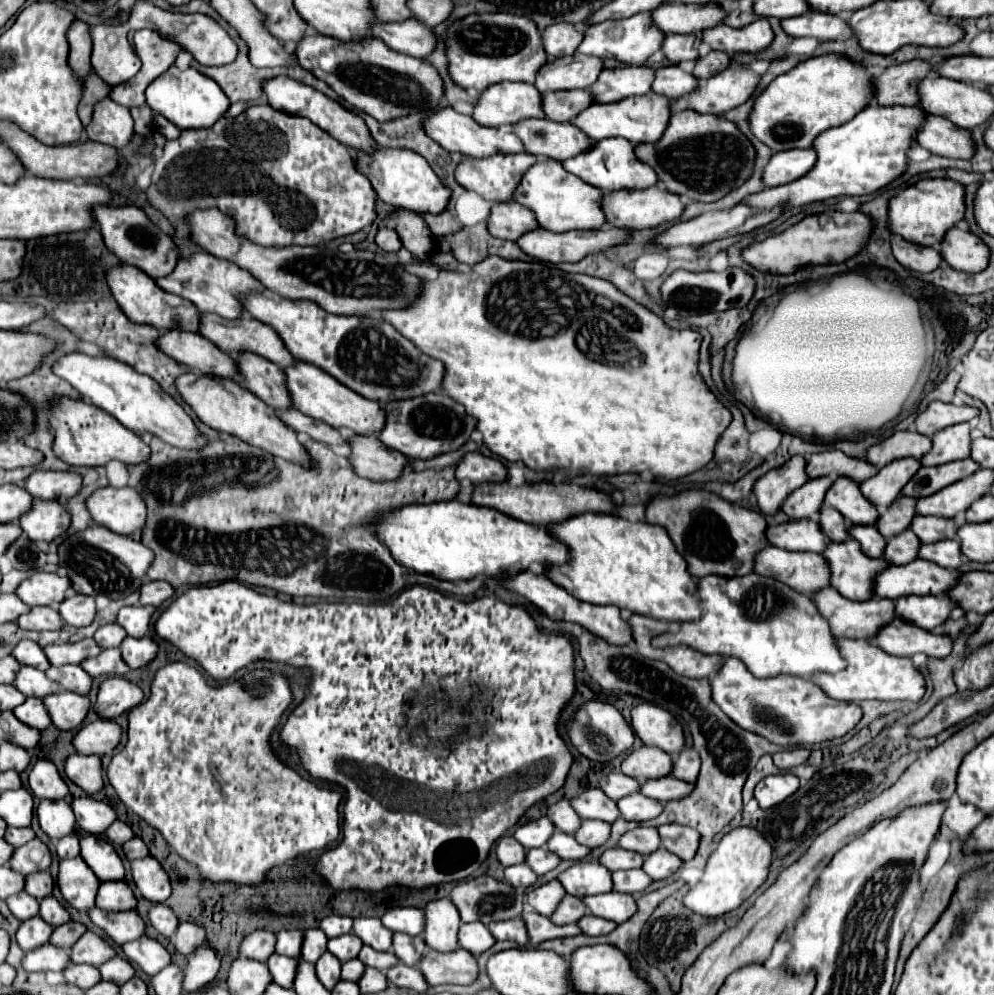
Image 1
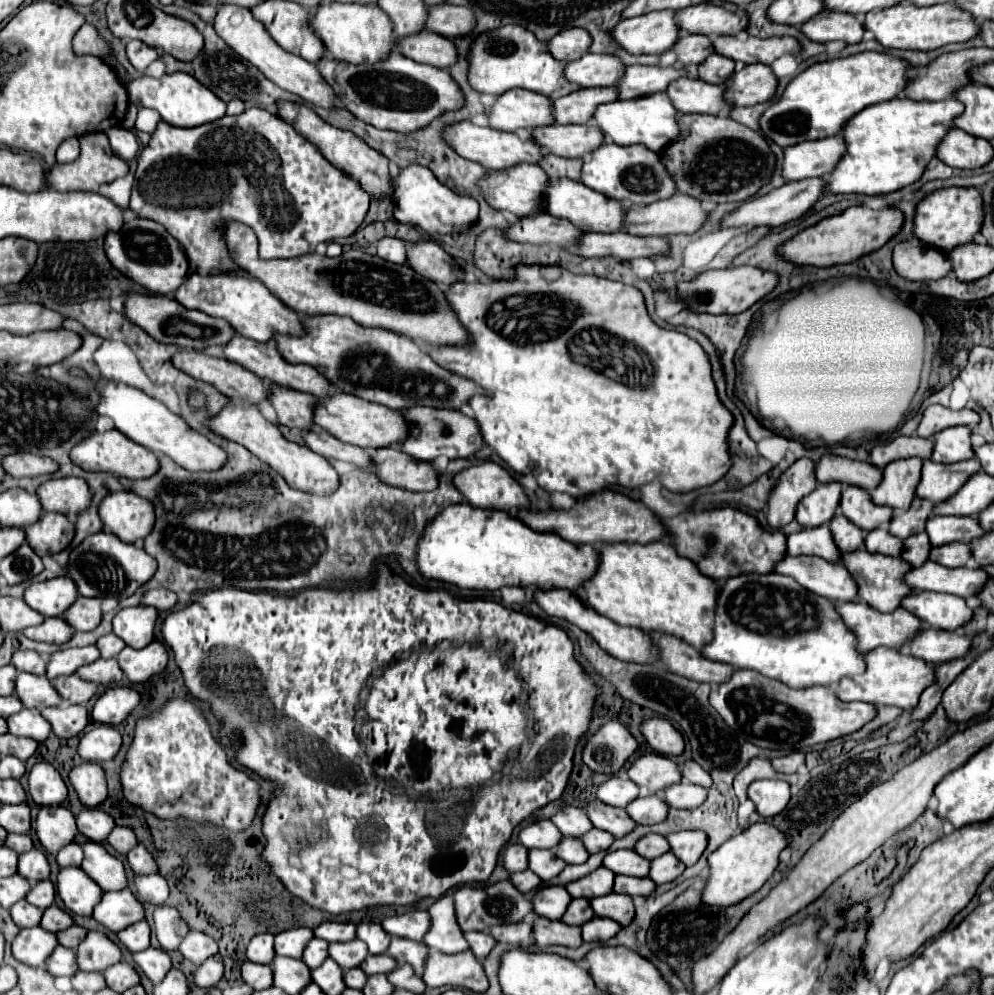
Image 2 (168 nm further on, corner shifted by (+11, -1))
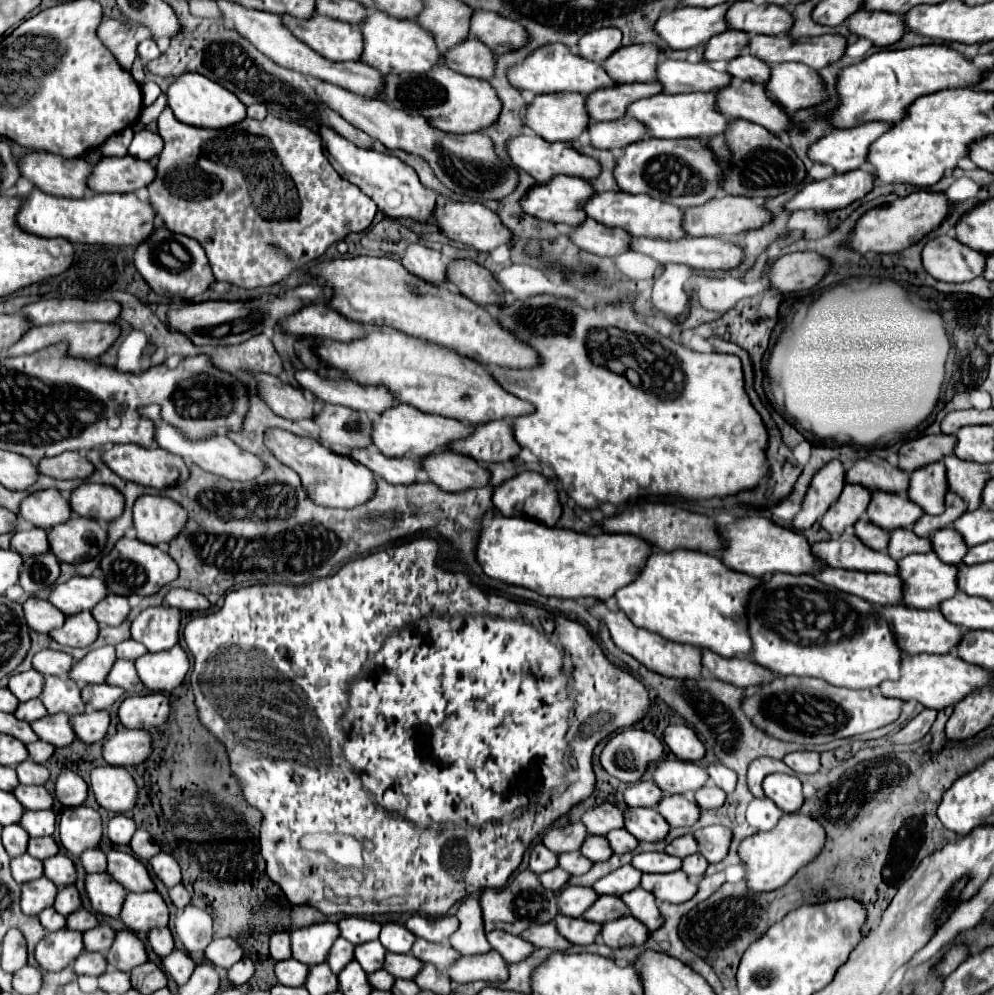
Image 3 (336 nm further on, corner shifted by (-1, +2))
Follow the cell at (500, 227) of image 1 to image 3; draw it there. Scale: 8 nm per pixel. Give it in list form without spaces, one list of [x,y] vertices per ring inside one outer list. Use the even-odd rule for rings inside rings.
[[[586,219],[568,233],[568,239],[582,251],[600,257],[614,257],[628,251],[626,241],[630,241],[630,235],[622,229],[612,229],[594,219]]]

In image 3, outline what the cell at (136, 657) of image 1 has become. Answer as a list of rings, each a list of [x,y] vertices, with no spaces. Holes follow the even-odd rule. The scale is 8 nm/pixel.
[[[174,645],[172,649],[158,651],[158,653],[146,653],[138,657],[134,663],[140,681],[150,691],[176,689],[190,667],[188,655],[180,645]]]

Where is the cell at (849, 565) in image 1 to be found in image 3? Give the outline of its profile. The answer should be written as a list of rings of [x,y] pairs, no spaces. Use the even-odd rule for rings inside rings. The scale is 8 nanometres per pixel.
[[[932,551],[900,559],[898,577],[902,579],[902,603],[914,609],[938,607],[958,591],[954,585],[954,567],[938,561]]]

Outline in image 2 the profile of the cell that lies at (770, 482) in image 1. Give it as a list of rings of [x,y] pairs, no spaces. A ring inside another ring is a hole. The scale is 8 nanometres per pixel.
[[[800,458],[794,462],[776,484],[768,500],[768,524],[772,528],[782,528],[794,520],[798,502],[808,496],[818,486],[814,476],[814,462]]]

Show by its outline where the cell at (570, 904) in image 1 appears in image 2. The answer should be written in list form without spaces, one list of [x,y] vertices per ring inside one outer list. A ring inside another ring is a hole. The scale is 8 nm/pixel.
[[[574,898],[566,910],[566,914],[562,916],[562,922],[566,924],[574,924],[574,926],[582,926],[584,922],[594,918],[594,910],[590,908],[590,900],[586,898]]]

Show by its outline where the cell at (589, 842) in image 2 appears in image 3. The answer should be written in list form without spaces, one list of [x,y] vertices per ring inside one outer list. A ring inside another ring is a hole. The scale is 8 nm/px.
[[[614,829],[614,831],[610,831],[606,835],[606,839],[608,839],[608,843],[610,843],[610,847],[612,847],[614,853],[632,851],[638,845],[638,841],[626,829]]]

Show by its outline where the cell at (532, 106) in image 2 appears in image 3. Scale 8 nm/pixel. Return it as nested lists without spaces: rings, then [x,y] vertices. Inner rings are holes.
[[[544,93],[536,95],[524,107],[524,123],[546,141],[574,141],[588,125],[584,95],[580,93]]]

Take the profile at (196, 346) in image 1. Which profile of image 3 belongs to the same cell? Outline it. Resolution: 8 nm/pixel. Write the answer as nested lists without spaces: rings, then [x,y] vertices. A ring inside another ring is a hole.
[[[256,373],[258,395],[264,403],[284,419],[312,419],[314,403],[306,401],[302,389],[292,387],[290,383],[282,383],[278,377],[268,373]]]

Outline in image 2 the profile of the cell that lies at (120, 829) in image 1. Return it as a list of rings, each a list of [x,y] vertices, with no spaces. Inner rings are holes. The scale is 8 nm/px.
[[[116,826],[114,830],[112,830],[112,834],[108,836],[108,842],[110,842],[110,846],[118,852],[118,854],[126,854],[126,852],[130,852],[130,848],[134,848],[134,844],[138,844],[138,840],[136,840],[136,834],[130,830],[130,828],[122,828],[122,826]]]

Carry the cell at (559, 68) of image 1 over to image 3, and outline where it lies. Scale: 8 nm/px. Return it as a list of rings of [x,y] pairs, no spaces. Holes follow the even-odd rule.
[[[652,43],[628,45],[614,51],[604,63],[604,71],[618,83],[654,81],[654,65],[660,61],[660,49]]]

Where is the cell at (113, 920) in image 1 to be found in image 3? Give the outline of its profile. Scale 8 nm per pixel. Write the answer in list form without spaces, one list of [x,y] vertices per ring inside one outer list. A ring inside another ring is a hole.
[[[156,927],[148,931],[148,943],[154,949],[156,955],[164,957],[166,953],[170,953],[174,949],[174,939],[168,927]]]

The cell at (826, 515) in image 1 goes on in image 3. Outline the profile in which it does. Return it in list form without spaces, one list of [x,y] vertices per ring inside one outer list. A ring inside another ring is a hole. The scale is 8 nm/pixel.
[[[862,517],[860,521],[856,521],[854,533],[856,533],[856,537],[858,537],[866,547],[870,547],[870,549],[874,549],[874,551],[886,551],[888,531],[876,527],[876,525],[870,523],[866,517]]]

